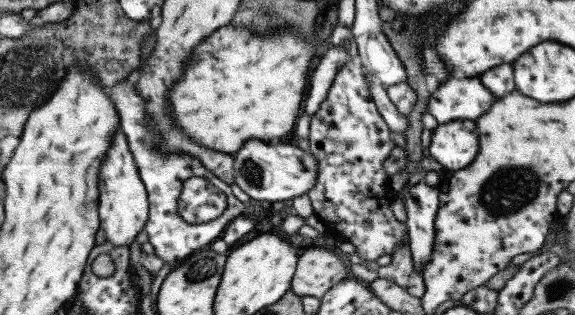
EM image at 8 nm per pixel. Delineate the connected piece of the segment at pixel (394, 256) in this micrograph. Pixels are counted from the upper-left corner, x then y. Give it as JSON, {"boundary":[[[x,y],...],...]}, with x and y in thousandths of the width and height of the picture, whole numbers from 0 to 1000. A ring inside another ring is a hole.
{"boundary":[[[710,768],[692,778],[692,790],[678,806],[678,838],[673,844],[657,844],[654,863],[656,879],[683,892],[692,911],[703,917],[706,930],[730,946],[739,921],[730,879],[720,851],[717,851],[717,825],[713,825],[713,794],[710,794]]]}

